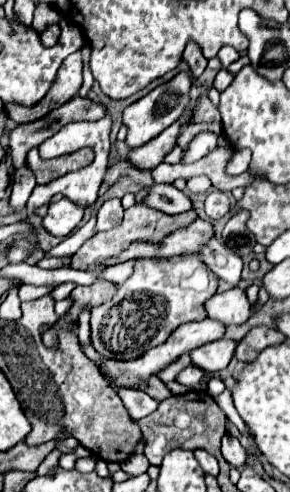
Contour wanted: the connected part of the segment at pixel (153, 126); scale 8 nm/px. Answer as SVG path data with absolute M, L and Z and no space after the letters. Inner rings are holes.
M183 70L175 78L171 78L169 82L157 86L147 96L139 98L135 104L127 106L123 110L123 124L129 128L127 146L139 148L145 142L149 142L151 138L159 136L167 126L171 126L173 122L177 122L181 118L181 114L185 112L185 108L189 106L189 102L191 102L191 86L193 86L191 84L191 72Z

